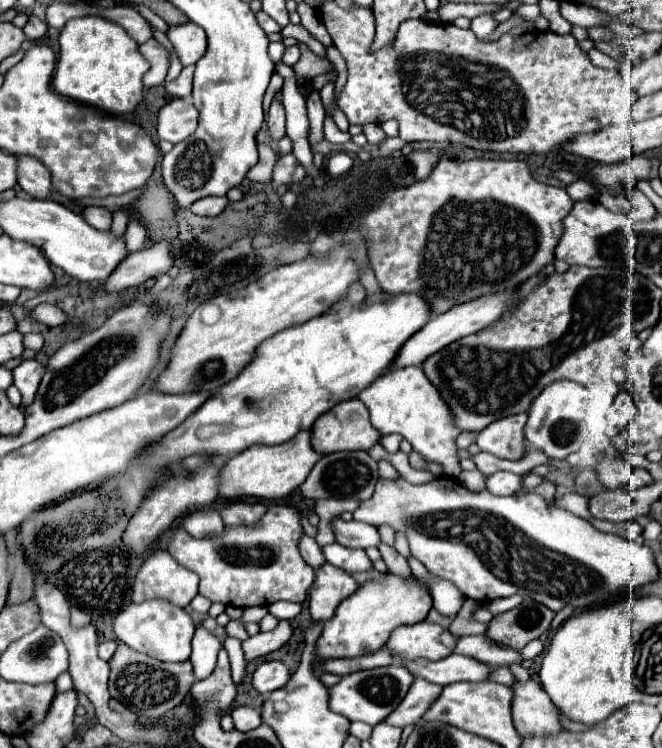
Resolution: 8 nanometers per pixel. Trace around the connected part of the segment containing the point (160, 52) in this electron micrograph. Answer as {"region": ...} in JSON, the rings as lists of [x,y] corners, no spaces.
{"region":[[[148,40],[146,44],[140,44],[140,52],[150,62],[150,70],[144,74],[144,86],[152,88],[152,86],[162,84],[170,68],[168,50],[158,40]]]}

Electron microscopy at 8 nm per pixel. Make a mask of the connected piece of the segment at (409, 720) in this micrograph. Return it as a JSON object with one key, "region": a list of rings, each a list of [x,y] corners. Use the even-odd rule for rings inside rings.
{"region":[[[416,678],[406,698],[384,722],[390,722],[392,726],[400,726],[400,728],[408,724],[416,724],[440,694],[442,694],[442,686],[426,682],[424,678]]]}

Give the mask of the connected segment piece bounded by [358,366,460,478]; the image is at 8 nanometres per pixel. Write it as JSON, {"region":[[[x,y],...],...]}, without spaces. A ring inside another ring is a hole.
{"region":[[[418,366],[400,368],[390,374],[376,378],[366,390],[360,392],[360,400],[370,410],[370,422],[382,434],[400,434],[404,436],[416,452],[420,452],[430,462],[440,462],[444,466],[444,474],[458,478],[460,474],[460,456],[456,438],[460,428],[454,424],[454,416],[450,406],[440,398],[442,394],[432,386],[426,378],[424,370]]]}

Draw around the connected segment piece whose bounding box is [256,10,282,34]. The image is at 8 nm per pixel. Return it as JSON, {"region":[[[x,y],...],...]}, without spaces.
{"region":[[[262,10],[256,14],[256,18],[258,18],[258,24],[262,26],[262,30],[264,30],[266,34],[272,34],[272,32],[280,32],[280,30],[282,30],[282,28],[278,26],[278,22],[272,20],[268,14],[264,14]]]}

